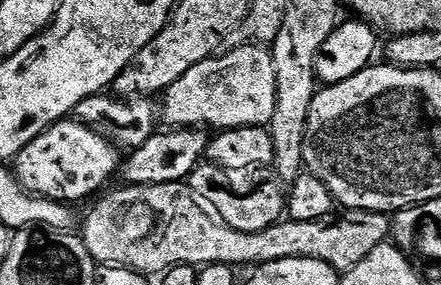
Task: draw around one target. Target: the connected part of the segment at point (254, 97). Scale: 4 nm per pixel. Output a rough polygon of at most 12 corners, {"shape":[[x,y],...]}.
{"shape":[[273,51],[218,53],[164,91],[169,128],[268,127]]}

